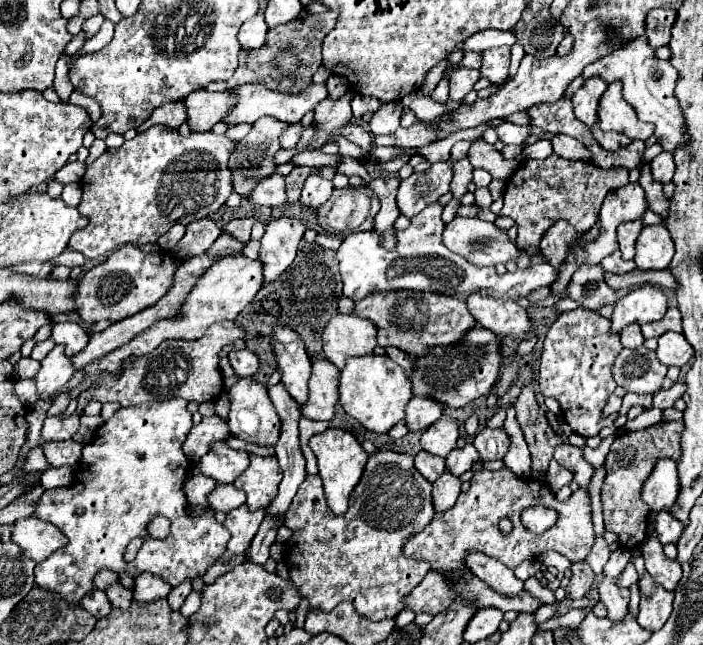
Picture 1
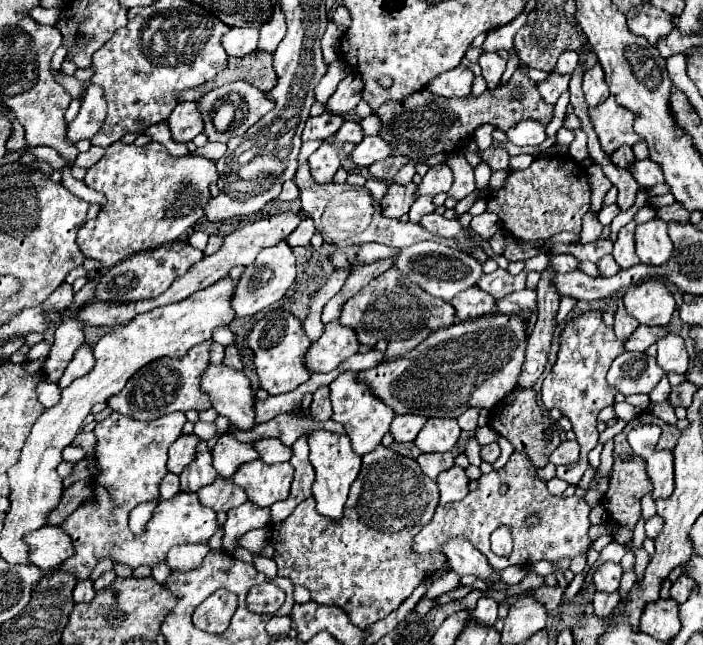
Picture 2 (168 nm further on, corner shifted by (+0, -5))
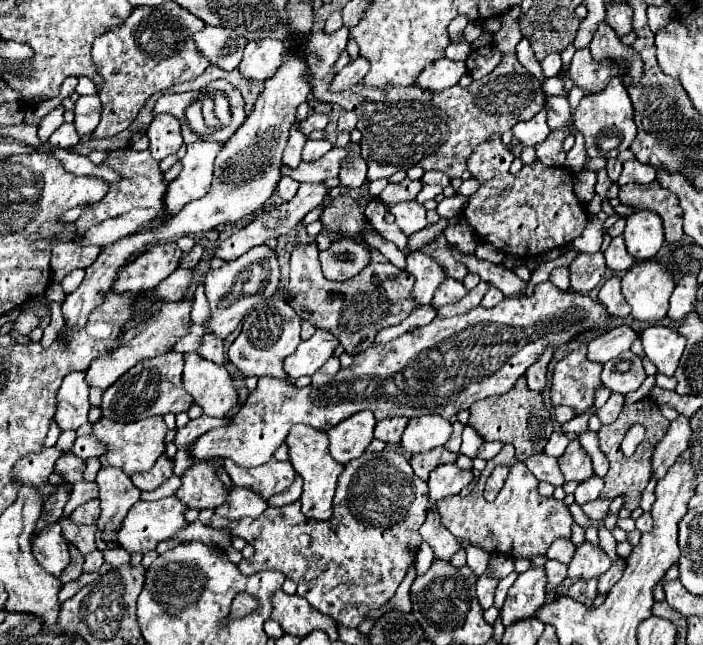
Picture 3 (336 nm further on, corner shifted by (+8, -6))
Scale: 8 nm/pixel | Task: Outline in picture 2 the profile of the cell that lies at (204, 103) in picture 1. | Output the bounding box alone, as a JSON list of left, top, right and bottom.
[167,102,203,142]

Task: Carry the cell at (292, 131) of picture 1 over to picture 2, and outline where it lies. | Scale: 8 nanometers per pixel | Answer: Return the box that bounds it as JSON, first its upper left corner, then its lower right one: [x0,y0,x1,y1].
[303,112,343,140]

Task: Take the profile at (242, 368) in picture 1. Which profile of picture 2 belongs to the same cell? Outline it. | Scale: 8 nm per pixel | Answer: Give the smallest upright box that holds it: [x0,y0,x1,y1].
[223,346,243,370]

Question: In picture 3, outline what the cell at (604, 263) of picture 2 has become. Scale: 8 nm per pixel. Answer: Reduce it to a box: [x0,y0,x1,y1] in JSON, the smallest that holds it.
[571,253,605,293]

